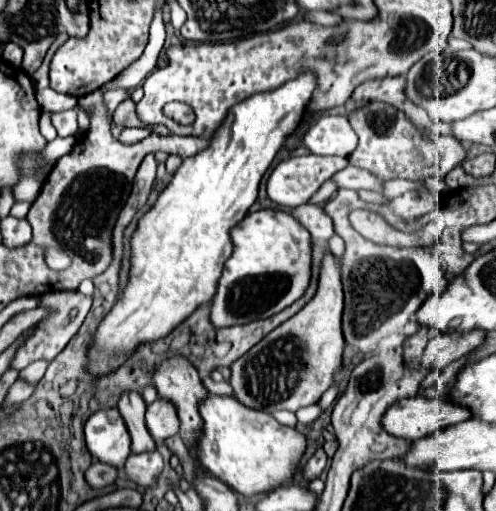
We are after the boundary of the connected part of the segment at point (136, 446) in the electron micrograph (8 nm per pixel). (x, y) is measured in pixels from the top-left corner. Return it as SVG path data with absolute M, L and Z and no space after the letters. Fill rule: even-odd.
M136 390L130 392L122 392L116 404L120 416L126 422L126 428L130 432L132 438L132 452L150 452L156 448L154 440L150 440L150 434L146 432L146 422L144 422L144 410L146 404L142 400L142 394Z

